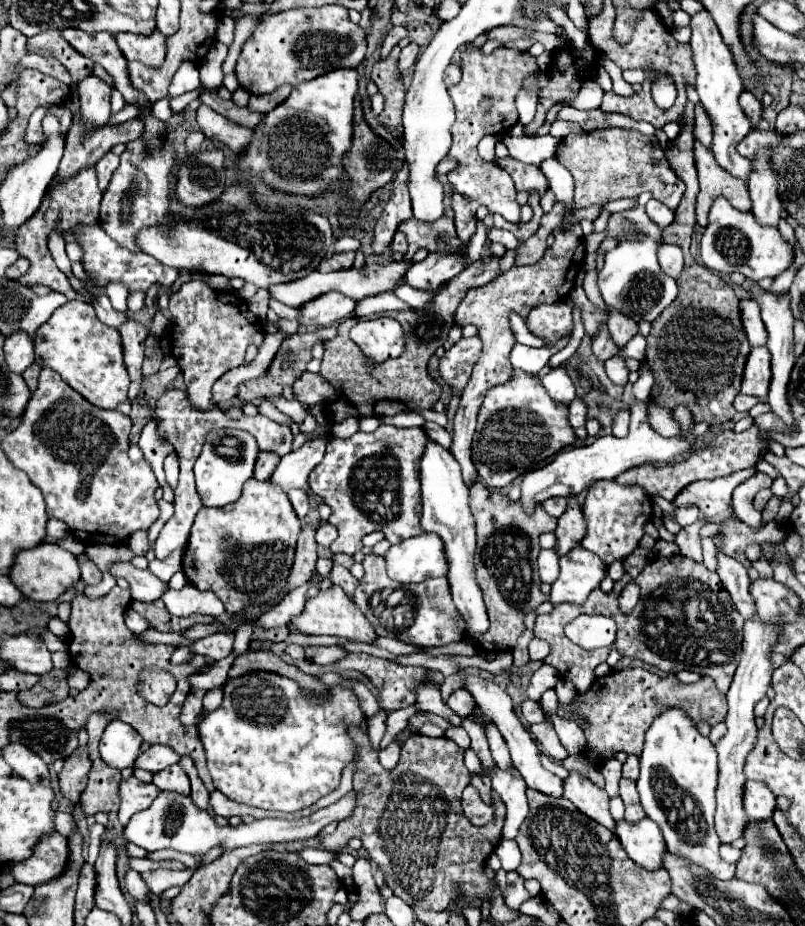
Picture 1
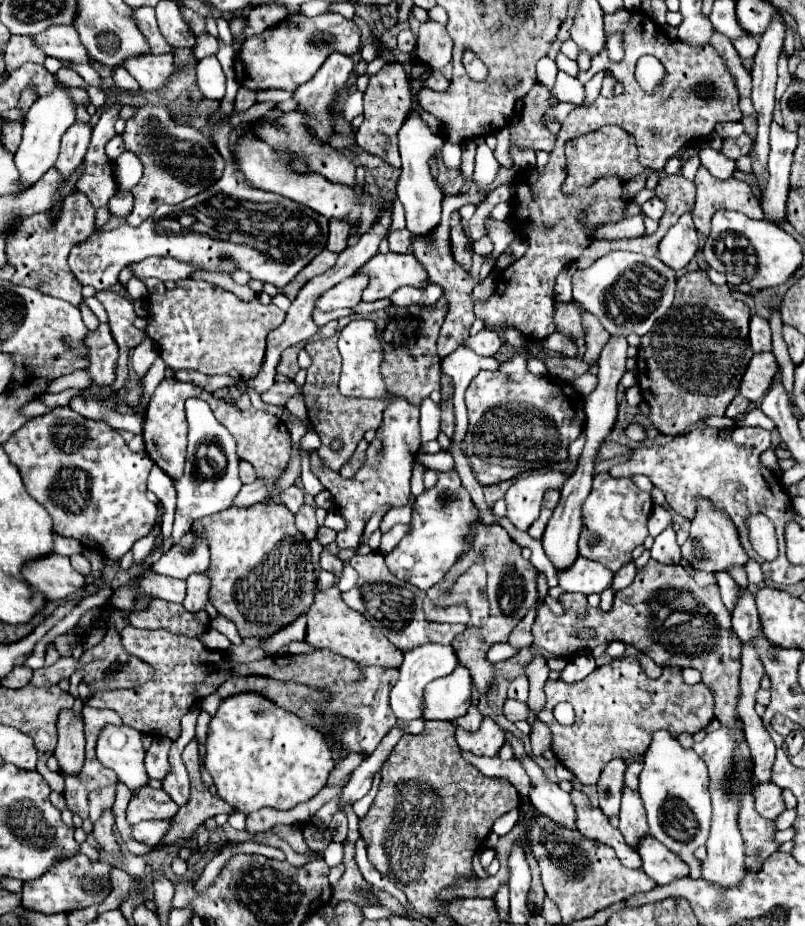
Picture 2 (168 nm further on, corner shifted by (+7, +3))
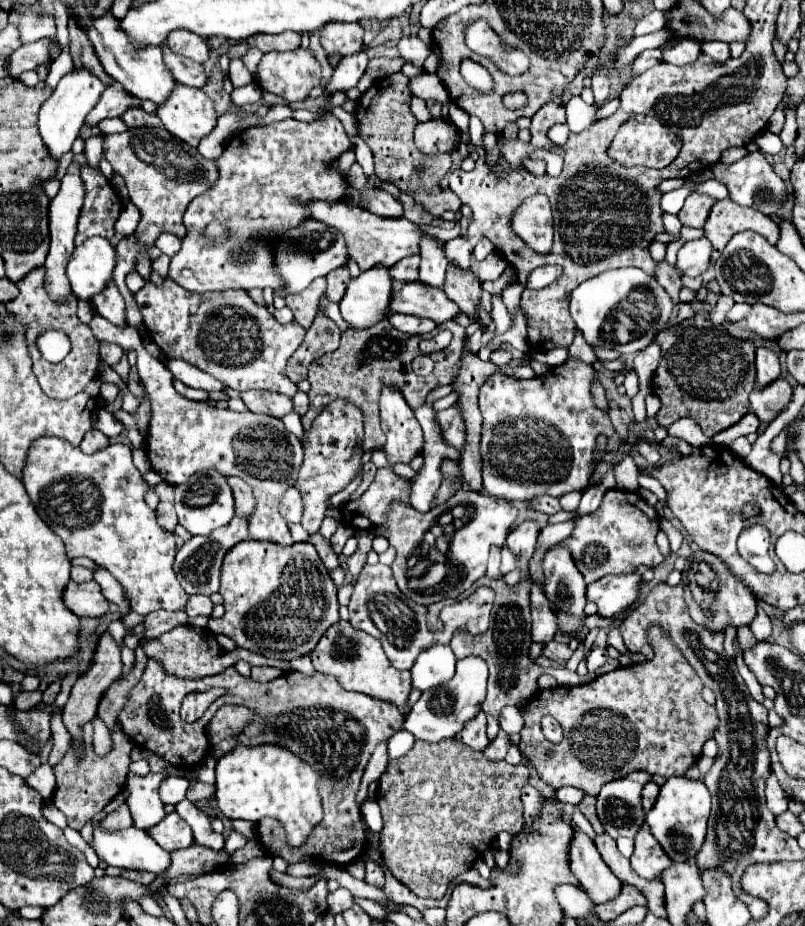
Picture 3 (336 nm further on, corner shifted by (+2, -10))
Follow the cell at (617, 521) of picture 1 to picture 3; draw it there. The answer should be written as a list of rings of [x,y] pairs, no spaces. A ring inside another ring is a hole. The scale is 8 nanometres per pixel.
[[[611,489],[605,493],[597,511],[583,515],[575,521],[571,535],[563,541],[563,547],[571,551],[571,557],[585,577],[587,585],[609,573],[633,573],[639,565],[659,565],[667,559],[657,545],[655,535],[659,531],[659,515],[655,507],[649,507],[637,493]]]

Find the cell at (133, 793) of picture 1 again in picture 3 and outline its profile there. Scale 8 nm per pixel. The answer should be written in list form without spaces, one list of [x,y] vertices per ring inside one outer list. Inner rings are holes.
[[[169,813],[159,825],[155,825],[149,831],[149,835],[169,853],[177,849],[185,849],[195,843],[191,827],[177,813]]]

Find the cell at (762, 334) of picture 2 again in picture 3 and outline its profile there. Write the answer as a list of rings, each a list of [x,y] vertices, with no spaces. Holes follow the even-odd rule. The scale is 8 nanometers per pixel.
[[[757,349],[757,359],[755,359],[755,367],[757,367],[757,383],[755,389],[763,389],[765,385],[769,385],[771,381],[775,381],[779,377],[779,357],[771,351],[771,349]]]

